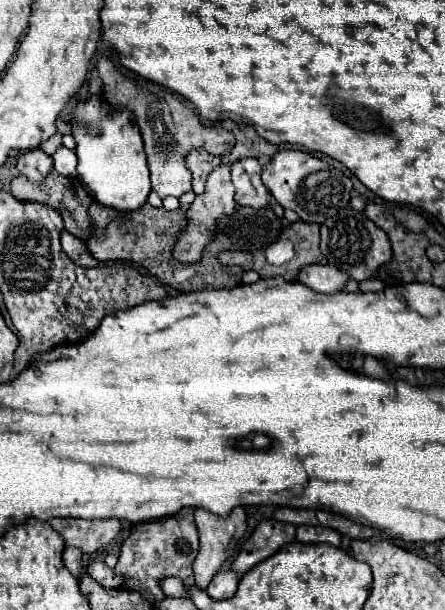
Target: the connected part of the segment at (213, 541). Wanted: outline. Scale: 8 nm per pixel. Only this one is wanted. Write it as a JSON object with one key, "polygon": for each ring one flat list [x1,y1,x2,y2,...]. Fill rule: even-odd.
{"polygon":[[241,506,233,508,229,516,217,516,217,514,211,514,203,508,197,508,195,510,195,524,197,524,197,530,199,530,199,540,201,540,199,554,193,562,195,586,205,590,209,586,211,578,221,570,223,562,227,562,227,558,237,550,237,542,243,538,245,530,247,530,247,520,245,520,245,510]]}

